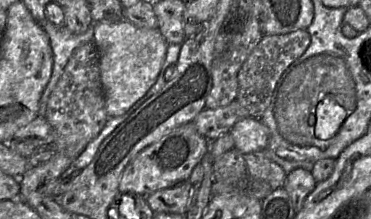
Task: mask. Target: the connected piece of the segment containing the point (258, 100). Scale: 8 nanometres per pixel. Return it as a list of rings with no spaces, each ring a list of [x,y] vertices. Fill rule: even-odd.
[[[300,29],[287,34],[265,34],[258,45],[243,63],[238,72],[239,101],[251,117],[260,118],[269,107],[279,79],[288,67],[306,51],[311,42],[311,36],[306,29]]]

